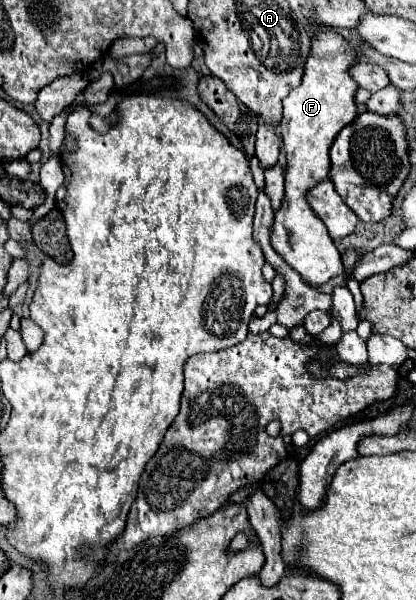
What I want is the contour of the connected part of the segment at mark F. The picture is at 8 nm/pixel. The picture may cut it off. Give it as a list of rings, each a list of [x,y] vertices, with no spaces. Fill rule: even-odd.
[[[316,23],[312,27],[314,37],[302,81],[282,101],[284,115],[280,121],[280,131],[282,151],[286,155],[286,197],[282,207],[274,213],[272,243],[284,261],[288,261],[288,265],[296,269],[304,281],[310,281],[312,285],[324,285],[330,281],[330,277],[344,273],[344,265],[342,255],[328,235],[328,229],[318,217],[314,217],[314,211],[306,201],[306,191],[320,179],[328,177],[330,145],[340,129],[352,123],[358,115],[354,103],[358,83],[350,75],[350,69],[356,65],[356,49],[332,27]]]

